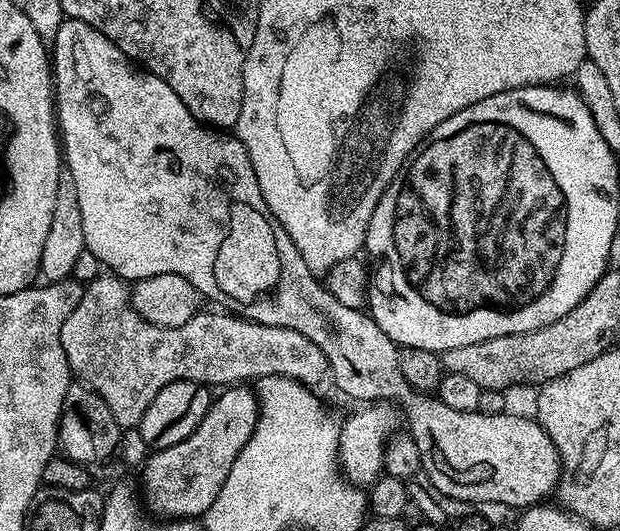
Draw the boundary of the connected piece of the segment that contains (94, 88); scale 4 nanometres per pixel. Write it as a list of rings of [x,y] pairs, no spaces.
[[[65,18],[61,23],[59,32],[53,37],[51,43],[51,73],[55,79],[55,121],[59,127],[59,141],[63,147],[63,162],[67,169],[71,172],[71,176],[75,180],[75,192],[79,192],[79,216],[83,224],[83,240],[85,248],[91,252],[95,252],[95,256],[101,261],[102,267],[108,273],[117,275],[118,278],[126,283],[132,284],[143,280],[147,276],[163,276],[164,274],[174,274],[175,276],[183,276],[183,280],[190,282],[197,289],[198,295],[202,299],[210,298],[213,302],[218,302],[218,307],[224,308],[228,313],[235,314],[239,318],[246,318],[252,322],[259,324],[267,324],[275,328],[291,328],[295,332],[299,332],[302,336],[307,336],[307,340],[311,340],[315,344],[319,344],[319,352],[323,352],[323,356],[327,356],[327,364],[329,365],[329,374],[331,382],[338,386],[343,393],[349,398],[354,398],[357,404],[372,404],[375,402],[384,402],[388,400],[390,403],[396,404],[403,411],[403,418],[409,421],[407,426],[408,433],[412,434],[415,444],[419,448],[419,456],[421,457],[421,469],[424,477],[429,477],[429,482],[441,494],[446,494],[449,498],[458,498],[461,502],[494,502],[497,506],[521,506],[520,508],[533,508],[538,504],[544,503],[545,498],[554,493],[557,489],[557,481],[561,478],[561,457],[555,448],[555,444],[551,444],[551,436],[547,436],[547,432],[532,417],[524,418],[521,414],[512,414],[506,412],[504,414],[496,414],[495,416],[487,416],[480,414],[479,411],[471,412],[455,412],[455,408],[447,408],[447,404],[443,404],[441,399],[432,396],[430,393],[421,393],[413,390],[411,384],[404,379],[403,372],[400,371],[400,354],[397,343],[387,337],[383,332],[383,328],[379,328],[379,324],[375,324],[375,320],[365,310],[356,310],[355,308],[347,308],[343,304],[339,304],[339,300],[335,300],[335,296],[331,296],[331,292],[325,287],[324,281],[319,280],[318,275],[313,273],[311,268],[307,268],[307,263],[303,260],[303,256],[299,256],[299,248],[295,248],[295,244],[291,244],[291,236],[287,236],[287,232],[283,228],[283,224],[279,224],[279,220],[271,212],[271,208],[267,208],[267,200],[263,200],[263,192],[259,192],[259,180],[255,180],[255,168],[251,168],[251,156],[247,156],[247,148],[243,148],[243,144],[232,133],[222,132],[220,129],[206,126],[195,116],[191,116],[191,112],[187,112],[187,104],[183,104],[183,100],[179,100],[179,96],[175,96],[171,84],[167,84],[167,80],[163,80],[159,76],[146,72],[142,67],[136,65],[133,59],[128,58],[124,52],[115,44],[111,44],[111,40],[107,40],[107,36],[103,36],[103,32],[99,32],[95,28],[91,28],[91,24],[83,24],[83,20],[75,20],[74,18]]]

